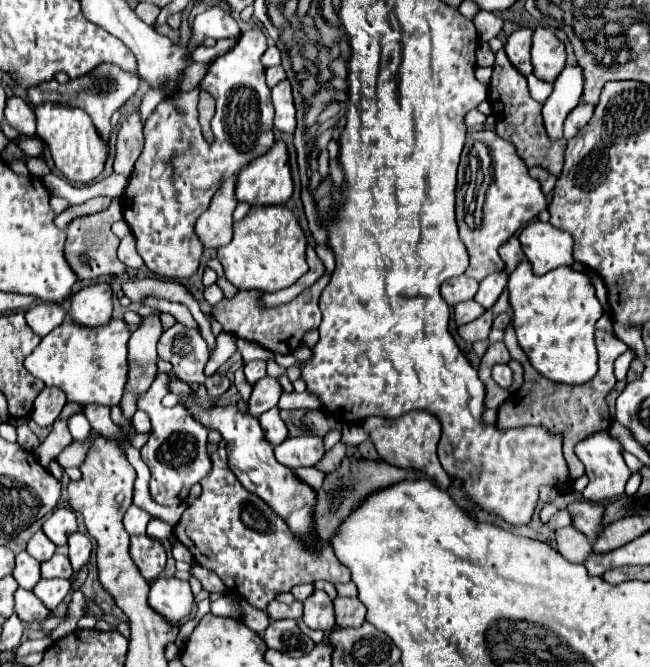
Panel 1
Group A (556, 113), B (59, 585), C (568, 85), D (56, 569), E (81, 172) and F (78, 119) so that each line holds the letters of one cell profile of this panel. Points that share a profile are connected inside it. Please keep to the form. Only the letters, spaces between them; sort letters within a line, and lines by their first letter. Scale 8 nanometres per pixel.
A C
B
D
E F

